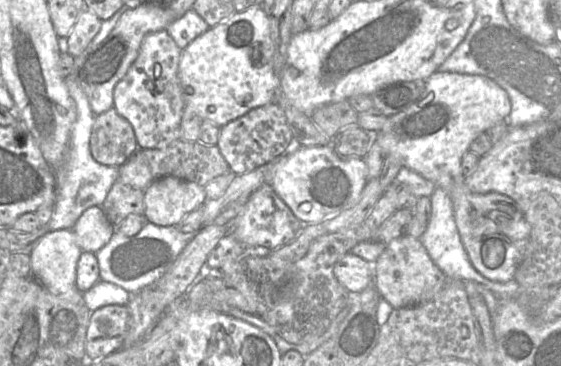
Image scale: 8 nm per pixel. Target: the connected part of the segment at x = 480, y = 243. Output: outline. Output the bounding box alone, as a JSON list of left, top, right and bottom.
[375,71,531,282]

